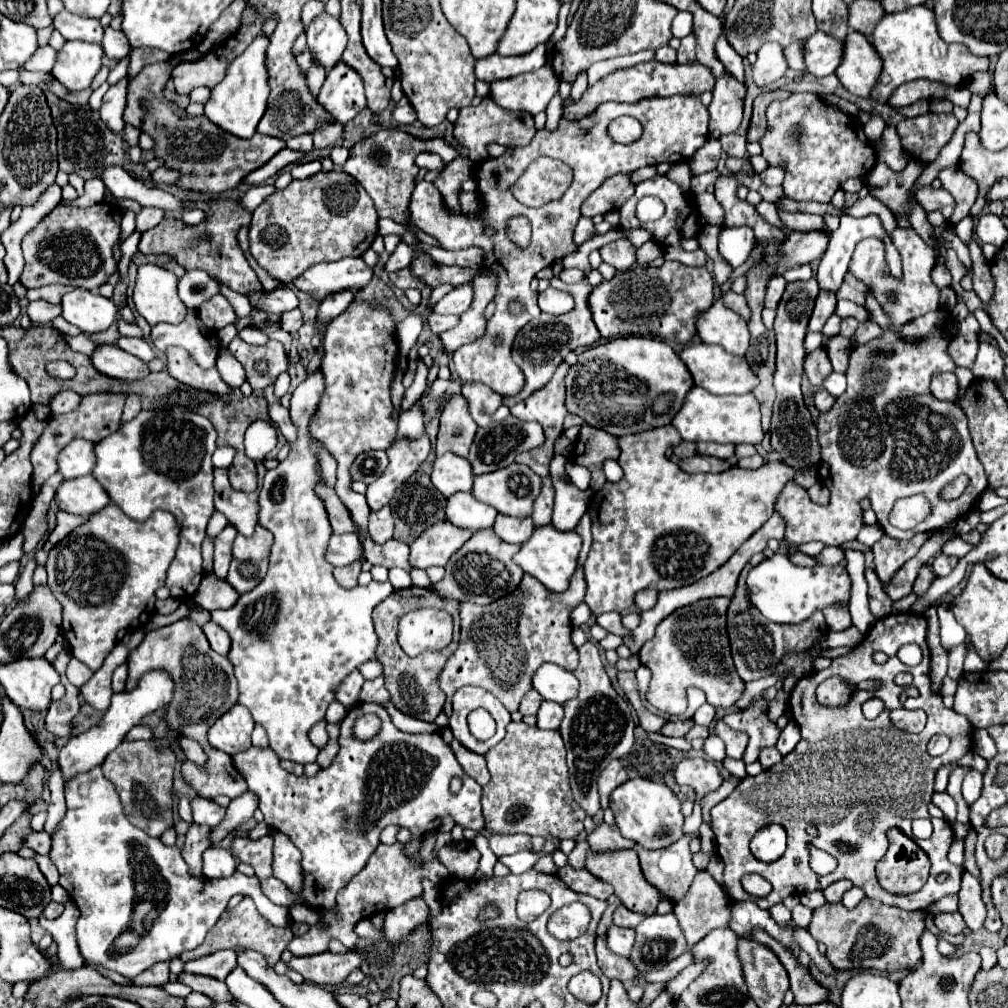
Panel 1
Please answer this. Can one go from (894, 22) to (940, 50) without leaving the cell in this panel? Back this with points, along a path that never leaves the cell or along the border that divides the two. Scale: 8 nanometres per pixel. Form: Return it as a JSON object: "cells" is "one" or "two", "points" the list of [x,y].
{"cells":"one","points":[[941,46]]}

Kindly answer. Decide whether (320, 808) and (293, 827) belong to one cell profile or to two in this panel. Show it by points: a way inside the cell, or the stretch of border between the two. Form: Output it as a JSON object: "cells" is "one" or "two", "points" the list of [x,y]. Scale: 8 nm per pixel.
{"cells":"one","points":[[305,818]]}

